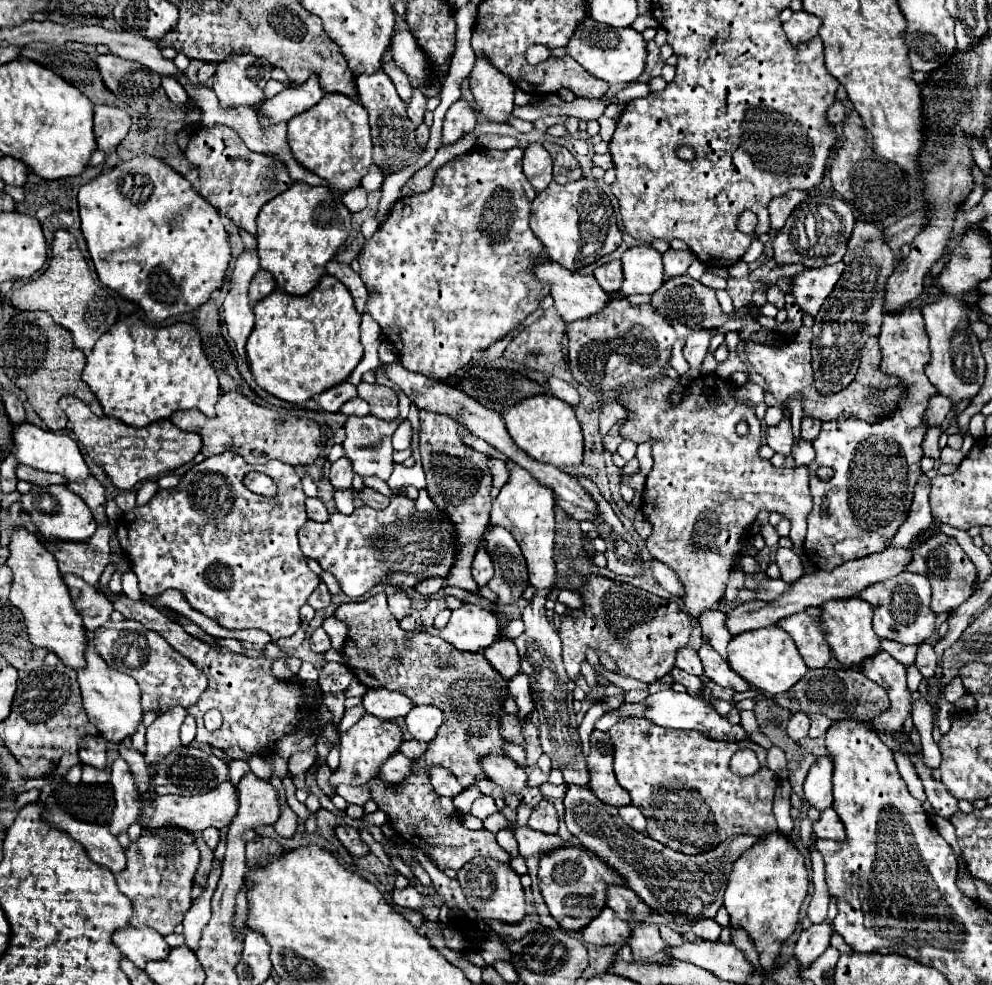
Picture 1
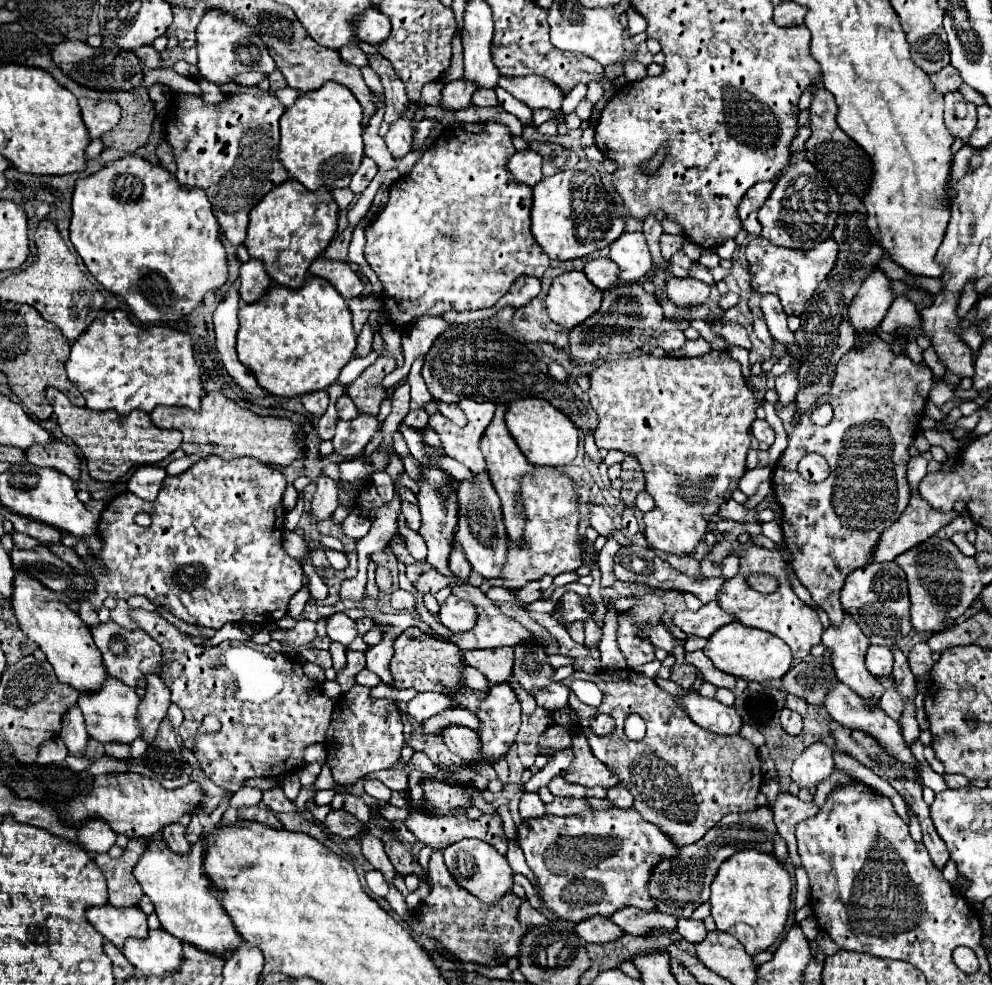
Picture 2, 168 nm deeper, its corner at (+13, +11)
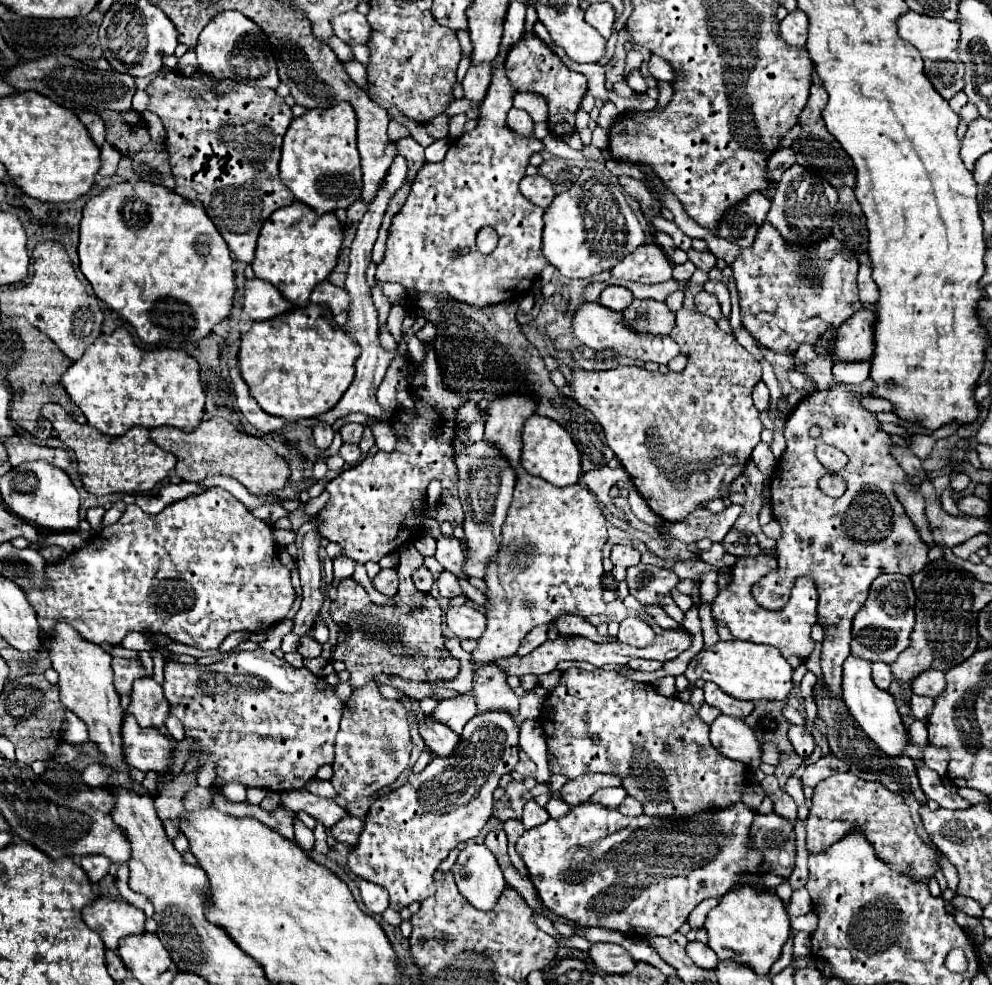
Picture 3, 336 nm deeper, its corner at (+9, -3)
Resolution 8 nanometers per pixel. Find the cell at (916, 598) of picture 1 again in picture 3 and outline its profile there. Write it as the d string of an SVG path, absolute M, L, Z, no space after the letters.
M882 574L870 586L870 594L852 622L852 652L870 662L892 664L902 650L908 648L910 632L914 628L914 588L910 576Z

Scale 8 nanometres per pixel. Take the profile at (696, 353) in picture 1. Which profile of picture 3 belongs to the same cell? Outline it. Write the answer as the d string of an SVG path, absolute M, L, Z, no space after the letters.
M584 302L580 304L574 312L568 314L572 322L572 334L588 348L592 350L604 350L612 348L620 356L630 356L630 358L640 358L644 362L656 362L656 364L668 364L672 358L680 354L678 344L670 336L650 336L650 334L638 334L622 324L622 314L614 312L598 302Z

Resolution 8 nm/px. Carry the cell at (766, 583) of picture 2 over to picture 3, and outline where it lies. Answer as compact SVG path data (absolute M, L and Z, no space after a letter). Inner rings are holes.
M874 382L870 384L834 384L828 390L816 390L812 394L806 394L796 408L788 414L786 420L786 452L782 454L778 466L774 468L772 482L770 482L770 506L774 512L774 518L782 526L782 536L776 540L776 554L778 554L778 572L768 574L757 582L752 588L754 600L762 608L778 610L784 608L789 601L792 582L798 576L810 576L818 590L818 622L824 626L824 642L822 642L822 674L826 682L826 694L830 698L842 698L842 664L850 654L850 642L852 642L852 618L860 610L862 602L866 600L866 594L870 590L870 584L886 572L900 572L900 574L914 574L922 570L928 562L928 546L922 542L918 528L908 518L902 502L898 500L896 492L892 490L894 484L904 482L910 484L906 472L900 468L898 460L892 456L894 440L888 432L880 430L880 422L874 412L860 406L864 398L872 398ZM818 424L822 428L822 436L818 440L812 440L808 436L810 426ZM818 442L832 444L840 448L848 458L848 466L840 472L848 484L844 496L830 498L818 490L818 478L824 474L834 474L828 468L824 468L816 458L816 446Z

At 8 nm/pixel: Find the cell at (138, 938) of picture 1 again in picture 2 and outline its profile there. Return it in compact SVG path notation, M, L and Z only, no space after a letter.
M112 904L92 906L86 912L88 922L114 946L122 948L126 938L146 938L146 914L140 908L114 908Z

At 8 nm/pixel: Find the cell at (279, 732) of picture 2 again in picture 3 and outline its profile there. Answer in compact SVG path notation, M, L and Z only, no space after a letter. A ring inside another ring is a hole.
M268 650L236 652L228 660L210 666L170 660L164 666L162 688L172 714L184 724L186 738L200 740L200 744L208 748L208 757L218 771L214 782L214 788L218 790L228 782L240 782L246 788L264 788L272 792L300 790L316 776L322 764L332 764L334 760L334 738L344 704L340 704L332 686L318 690L316 676L308 668L294 668ZM211 752L222 754L224 764L217 764L218 760Z

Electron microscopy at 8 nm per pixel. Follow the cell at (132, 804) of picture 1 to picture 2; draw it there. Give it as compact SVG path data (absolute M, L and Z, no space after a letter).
M88 820L84 826L78 828L78 844L90 854L108 852L114 842L116 834L102 820Z

